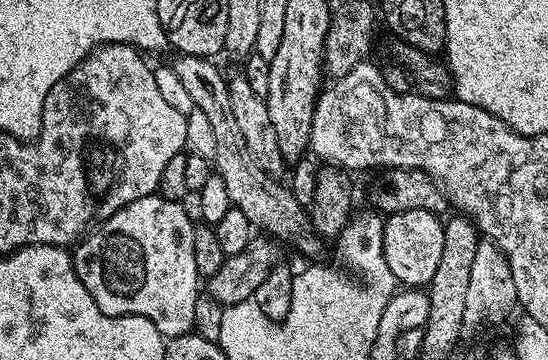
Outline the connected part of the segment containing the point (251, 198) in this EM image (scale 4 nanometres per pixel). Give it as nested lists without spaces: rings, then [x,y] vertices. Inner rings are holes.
[[[180,55],[171,62],[174,75],[178,75],[178,79],[182,79],[187,93],[190,94],[193,109],[202,111],[207,116],[207,120],[211,122],[211,128],[215,134],[215,154],[212,159],[214,162],[214,173],[222,179],[222,183],[226,183],[226,195],[230,195],[230,203],[232,208],[242,211],[242,215],[246,215],[246,219],[250,219],[250,223],[265,234],[271,235],[273,238],[281,237],[284,241],[293,241],[306,256],[312,257],[308,259],[316,259],[320,253],[321,238],[317,236],[312,227],[312,221],[309,217],[309,210],[305,206],[298,203],[298,199],[294,199],[291,188],[279,185],[279,180],[273,176],[264,173],[256,165],[254,159],[251,158],[250,150],[246,147],[245,136],[242,135],[241,128],[238,127],[237,120],[234,119],[233,108],[230,107],[230,95],[228,94],[228,83],[225,74],[220,74],[220,69],[215,64],[215,60],[207,57],[189,57]]]

